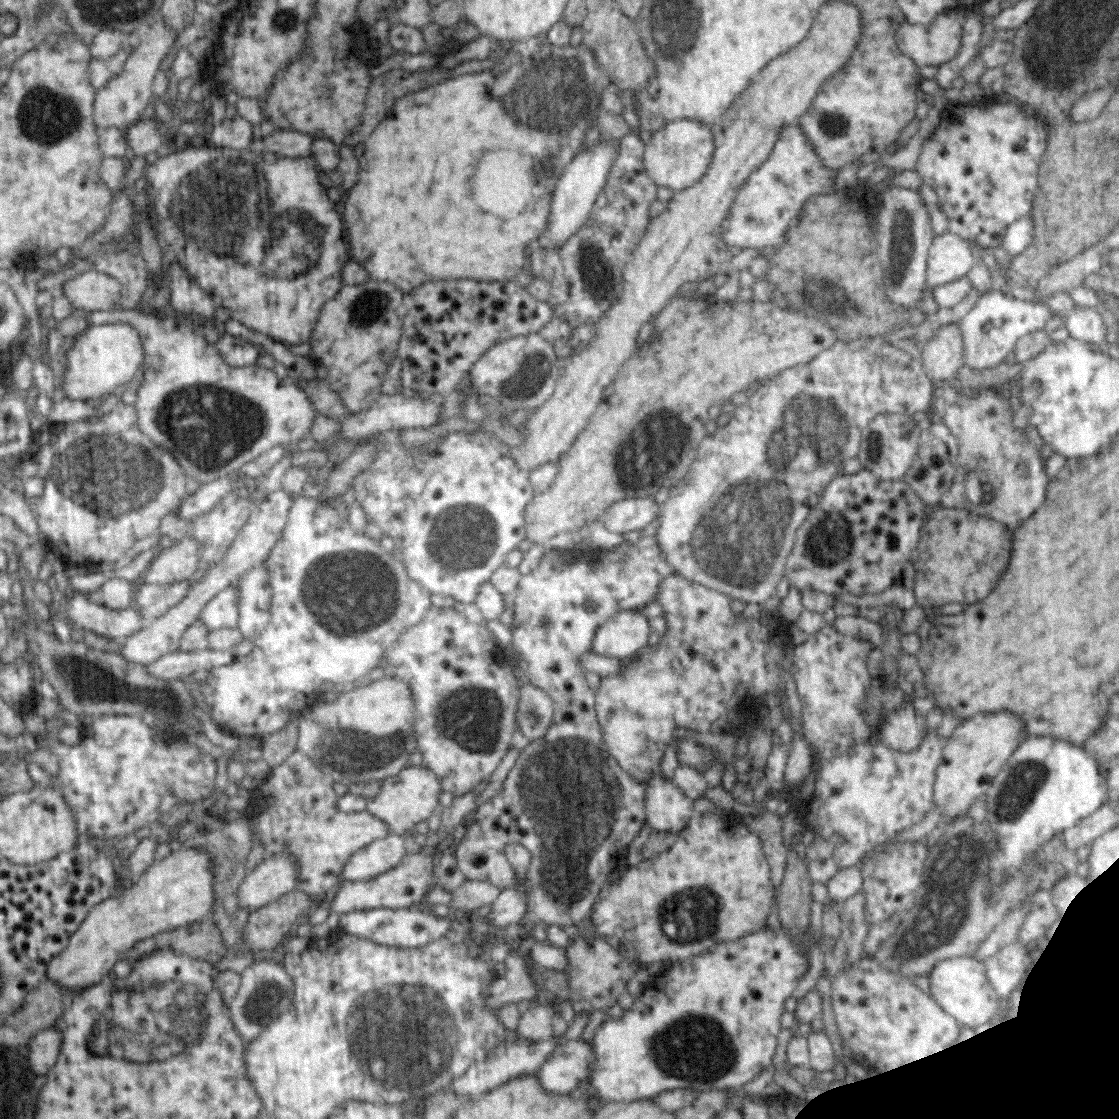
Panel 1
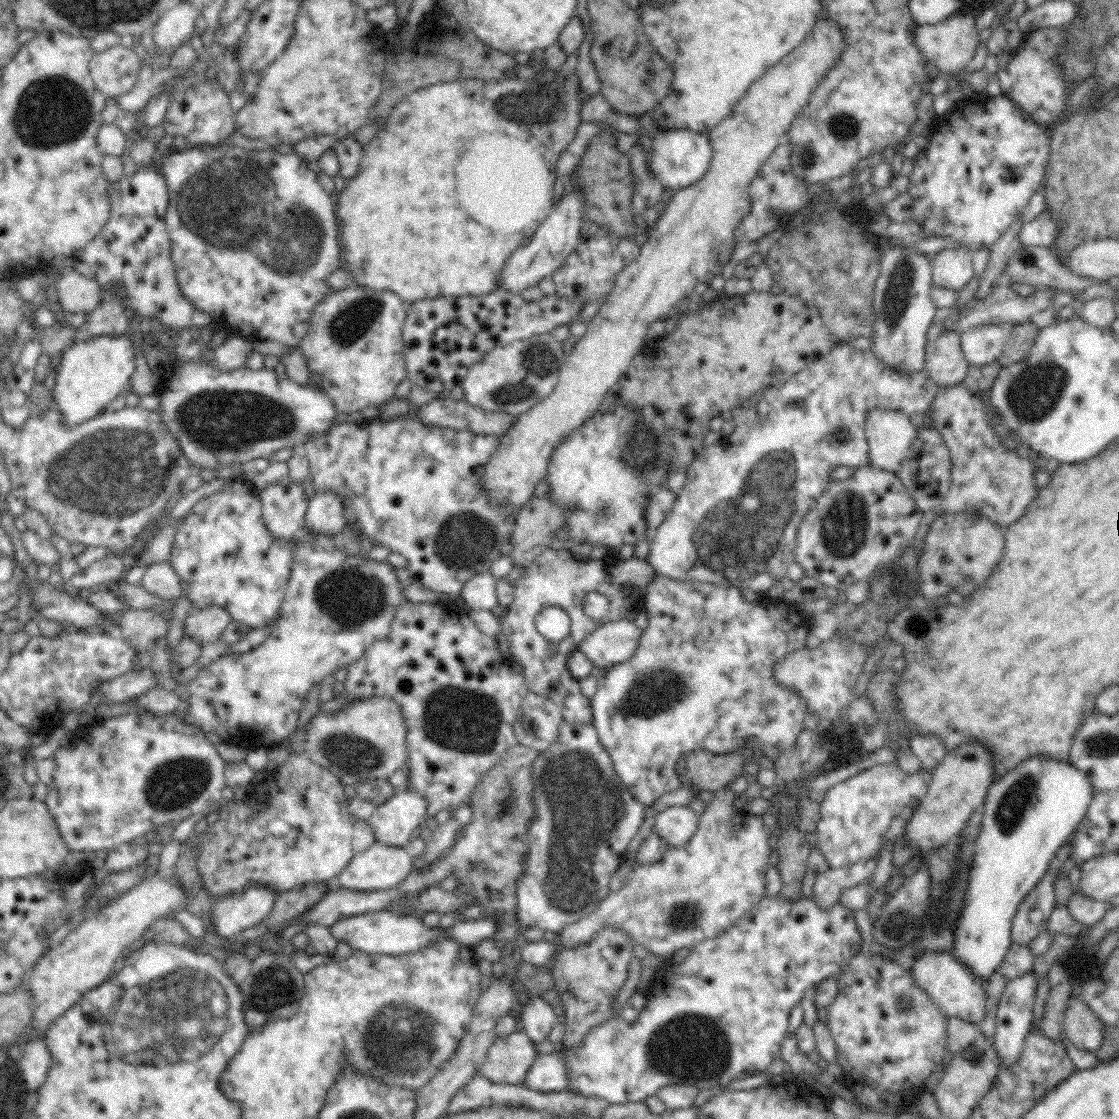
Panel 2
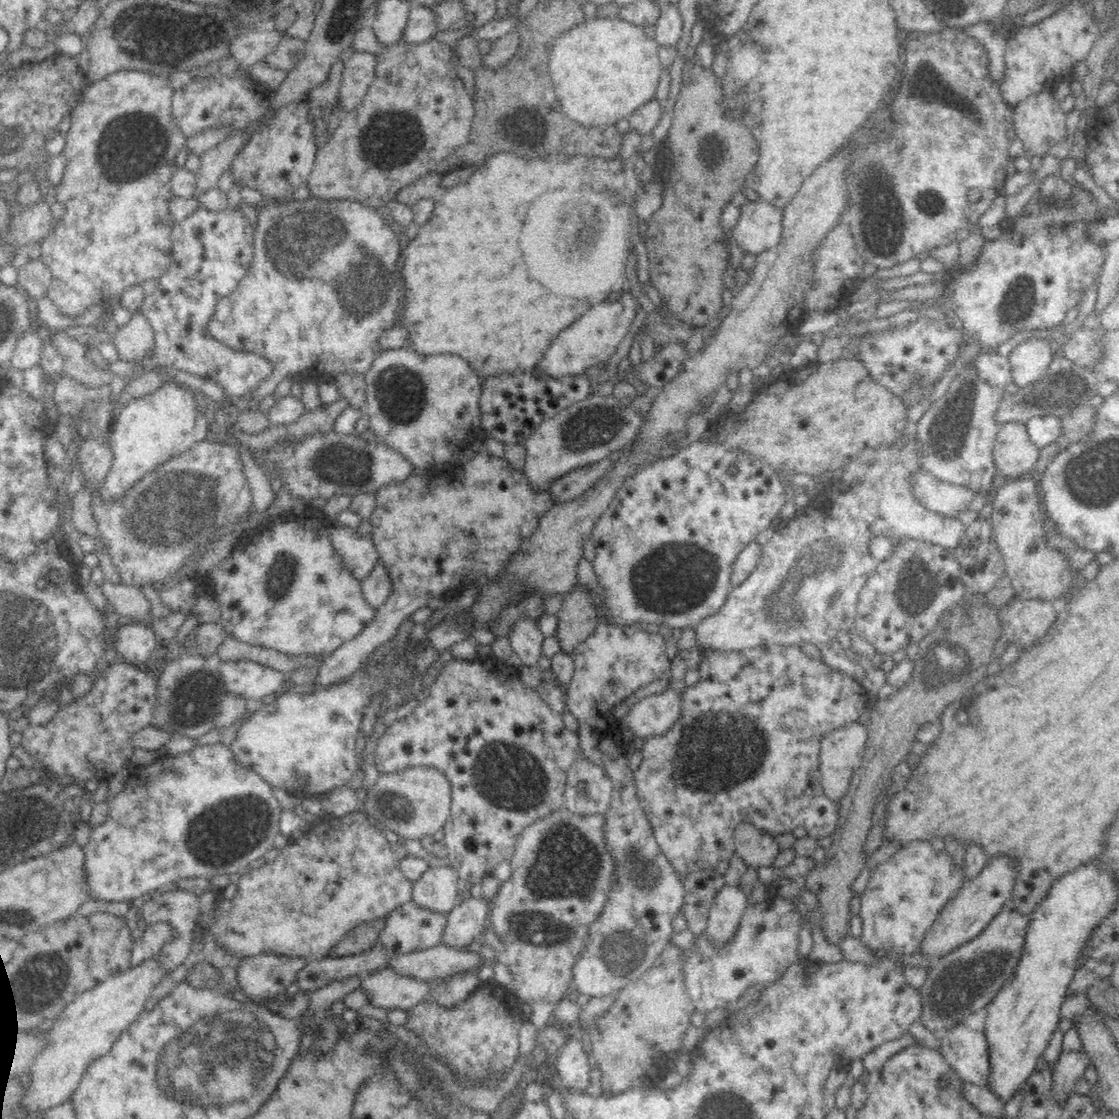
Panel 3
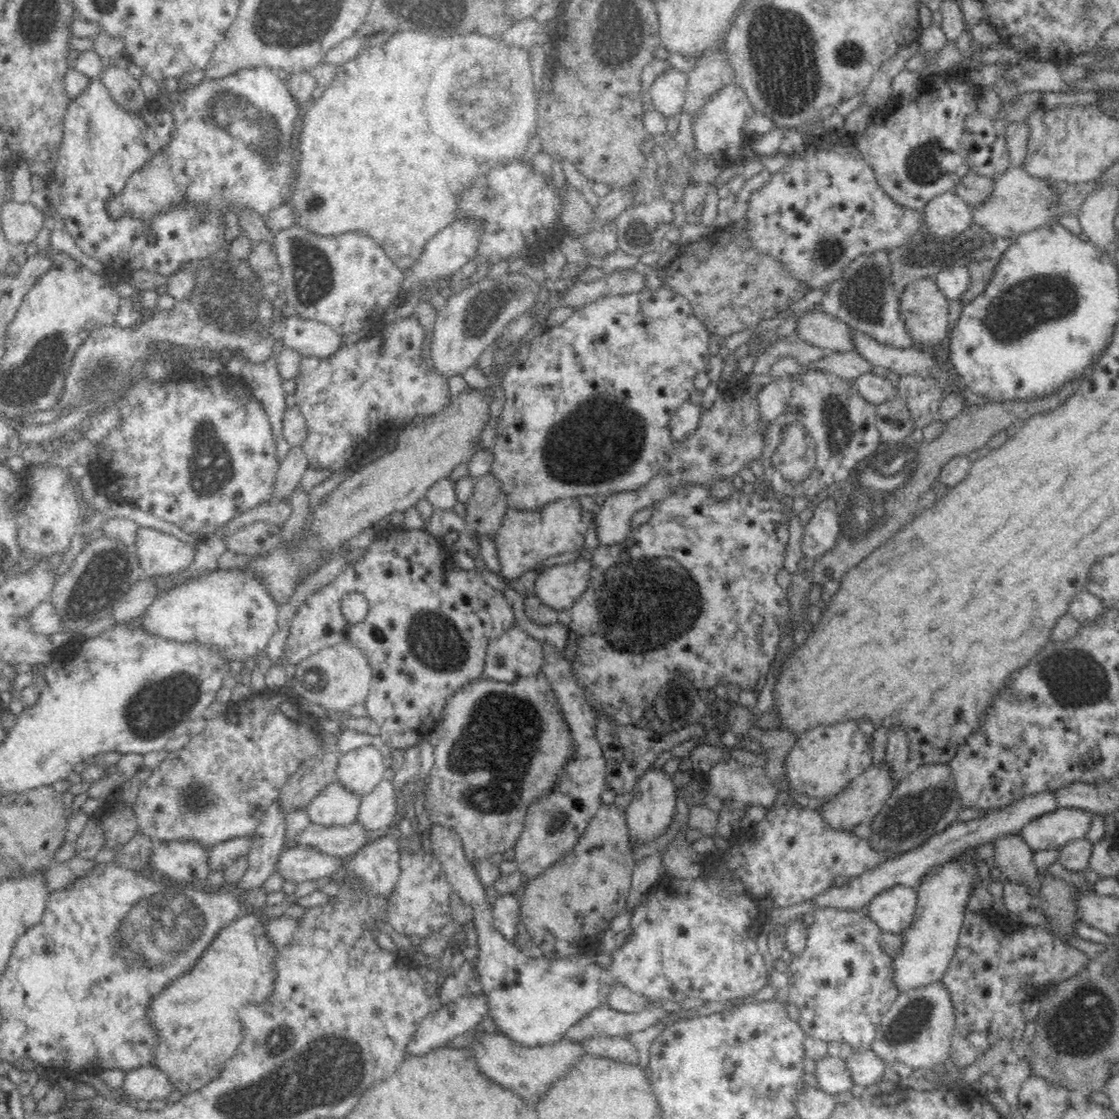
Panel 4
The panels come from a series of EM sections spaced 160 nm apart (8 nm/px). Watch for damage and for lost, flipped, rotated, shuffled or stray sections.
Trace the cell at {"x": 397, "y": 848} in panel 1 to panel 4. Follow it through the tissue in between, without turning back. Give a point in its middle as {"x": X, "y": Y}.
{"x": 335, "y": 807}

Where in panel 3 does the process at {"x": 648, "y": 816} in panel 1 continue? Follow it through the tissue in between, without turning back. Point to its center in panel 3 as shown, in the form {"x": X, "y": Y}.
{"x": 726, "y": 914}

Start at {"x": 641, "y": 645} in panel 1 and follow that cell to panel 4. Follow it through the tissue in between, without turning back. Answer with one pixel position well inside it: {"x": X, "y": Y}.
{"x": 560, "y": 587}

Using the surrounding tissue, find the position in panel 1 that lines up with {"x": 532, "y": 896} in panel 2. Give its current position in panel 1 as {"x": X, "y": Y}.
{"x": 532, "y": 896}

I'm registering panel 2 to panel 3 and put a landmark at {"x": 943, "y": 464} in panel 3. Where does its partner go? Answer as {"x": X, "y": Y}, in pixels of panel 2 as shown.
{"x": 879, "y": 388}

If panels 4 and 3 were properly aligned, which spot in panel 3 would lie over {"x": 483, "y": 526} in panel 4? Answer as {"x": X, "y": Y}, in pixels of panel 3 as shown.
{"x": 564, "y": 664}

